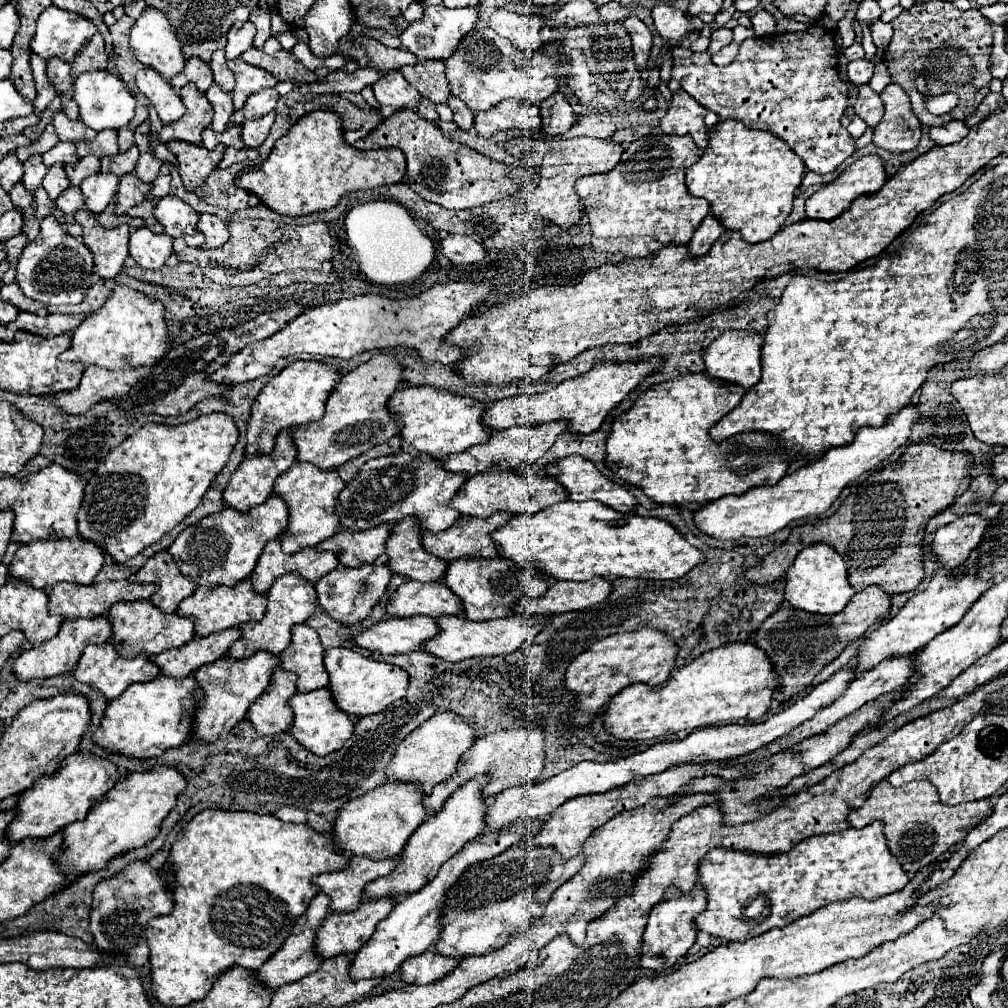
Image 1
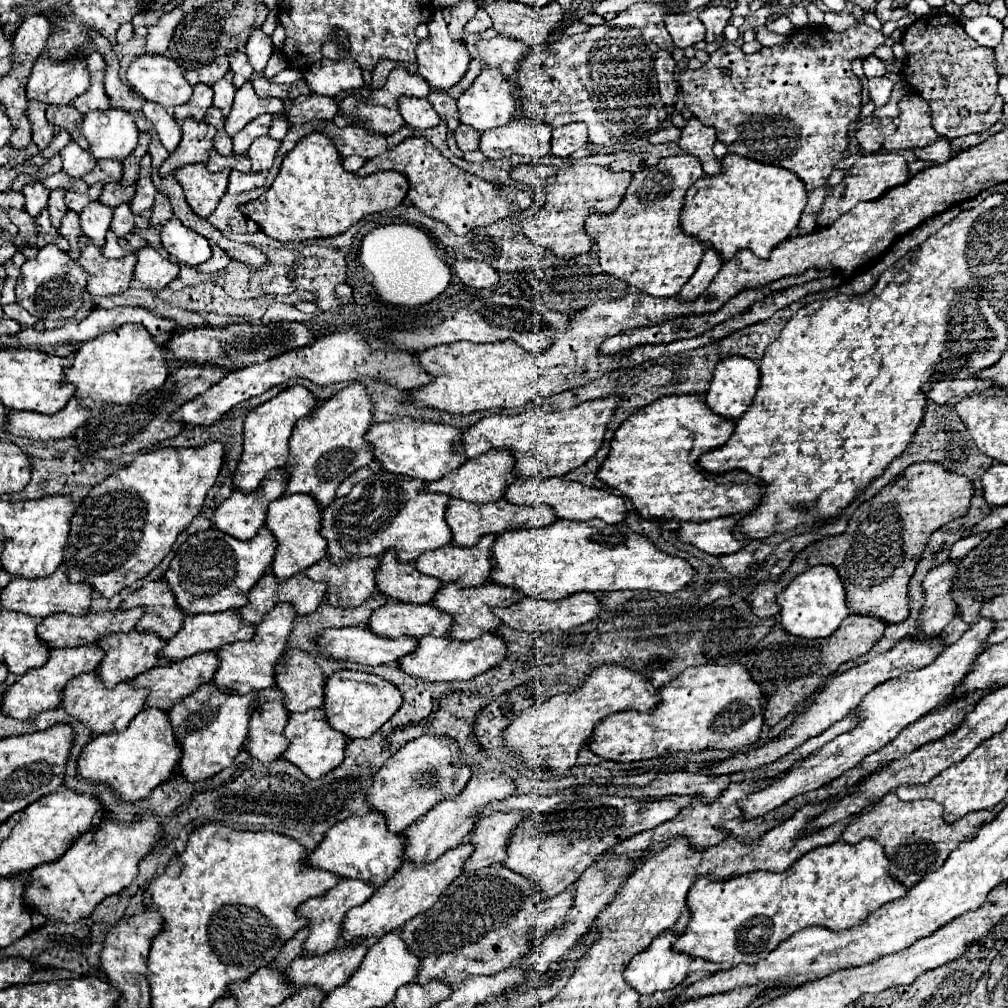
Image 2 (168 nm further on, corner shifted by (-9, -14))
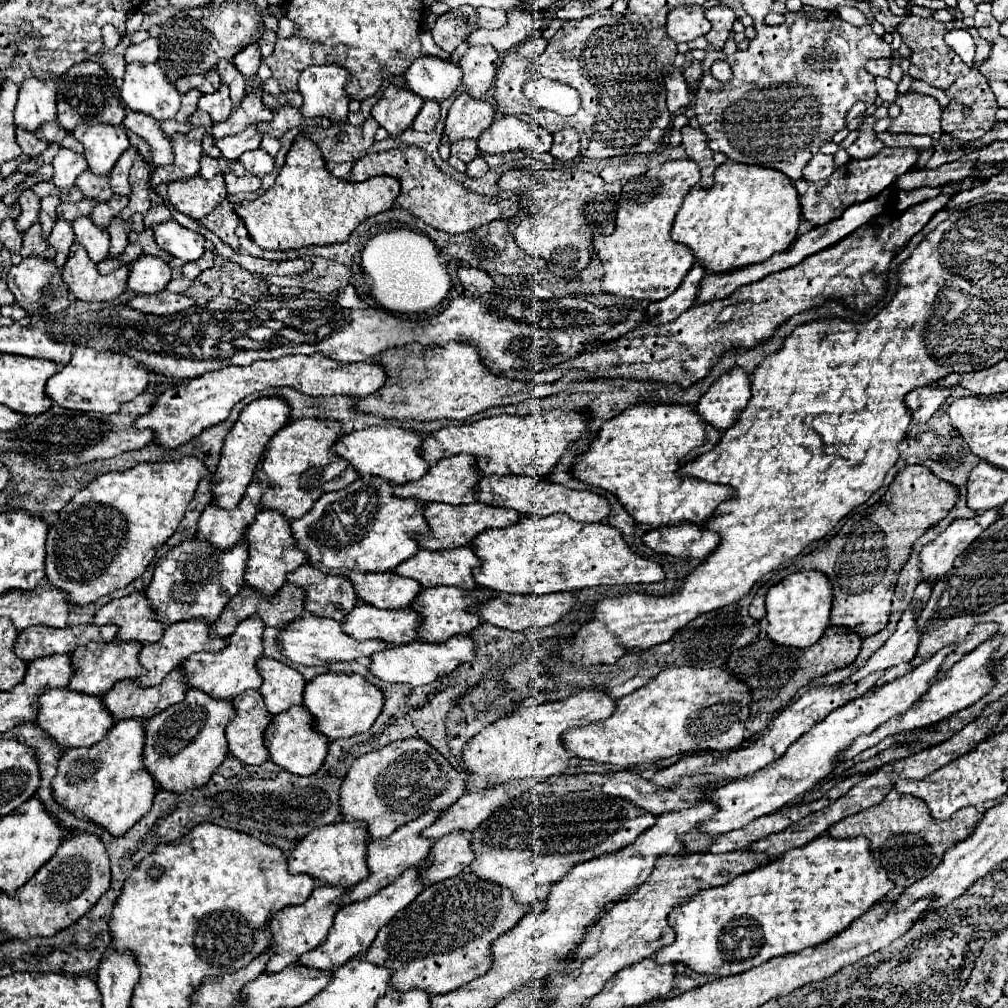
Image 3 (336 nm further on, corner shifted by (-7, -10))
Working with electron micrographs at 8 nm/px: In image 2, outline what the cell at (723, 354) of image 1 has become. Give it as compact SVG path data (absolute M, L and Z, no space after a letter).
M744 356L724 358L712 376L706 404L720 416L738 420L752 404L760 386L760 368Z

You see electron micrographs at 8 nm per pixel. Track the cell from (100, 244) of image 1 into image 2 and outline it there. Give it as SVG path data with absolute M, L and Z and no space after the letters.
M84 234L80 236L80 266L90 274L90 280L86 284L88 292L94 296L110 296L110 294L122 294L130 288L130 280L134 278L134 266L136 266L136 252L126 254L120 260L104 258L100 248L92 244Z

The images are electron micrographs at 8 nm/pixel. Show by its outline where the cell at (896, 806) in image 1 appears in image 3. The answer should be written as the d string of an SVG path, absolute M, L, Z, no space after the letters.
M892 788L880 804L836 822L828 830L828 834L832 838L850 838L850 836L868 838L872 856L882 864L882 868L886 868L890 880L896 886L906 888L906 886L912 886L916 880L928 876L942 862L944 852L948 848L962 842L974 832L980 818L982 818L982 812L974 806L968 806L954 812L950 820L944 820L944 822L934 820L924 800L918 800L916 796L910 796L910 794L898 794Z

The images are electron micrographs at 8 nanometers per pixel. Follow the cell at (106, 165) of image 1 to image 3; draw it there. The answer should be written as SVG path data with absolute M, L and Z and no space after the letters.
M112 196L110 202L104 202L104 204L98 204L92 212L92 222L98 226L98 228L108 228L110 220L128 204L128 198L126 196Z

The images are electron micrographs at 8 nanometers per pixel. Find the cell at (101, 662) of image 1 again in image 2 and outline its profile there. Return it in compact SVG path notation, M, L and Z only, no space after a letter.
M96 672L80 674L70 680L64 688L62 708L74 714L82 724L86 724L94 734L124 730L126 724L144 708L144 700L148 698L148 688L136 688L130 682L120 682L114 688L106 688L102 678Z

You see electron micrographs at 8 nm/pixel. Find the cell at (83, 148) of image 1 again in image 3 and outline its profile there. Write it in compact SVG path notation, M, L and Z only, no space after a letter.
M86 170L76 178L76 186L84 194L84 198L92 198L96 202L108 202L112 198L108 176L96 176Z

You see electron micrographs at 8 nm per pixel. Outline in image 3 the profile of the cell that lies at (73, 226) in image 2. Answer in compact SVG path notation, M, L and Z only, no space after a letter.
M58 220L52 234L48 236L48 244L50 248L56 250L56 258L54 258L54 264L62 270L66 258L68 258L68 250L70 246L74 244L74 230L72 230L72 224L66 222L66 220Z

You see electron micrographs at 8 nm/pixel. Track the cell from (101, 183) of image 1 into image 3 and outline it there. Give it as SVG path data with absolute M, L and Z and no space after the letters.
M78 218L72 222L74 234L76 234L76 242L84 246L84 250L88 252L92 262L102 262L108 258L108 248L110 248L110 240L108 240L108 232L100 230L90 218Z

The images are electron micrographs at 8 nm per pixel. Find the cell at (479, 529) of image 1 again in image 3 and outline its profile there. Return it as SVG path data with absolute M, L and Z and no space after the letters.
M470 546L452 550L418 550L412 558L394 568L396 574L414 578L422 588L430 586L460 586L464 590L474 590L476 582L472 568L478 566L478 556Z

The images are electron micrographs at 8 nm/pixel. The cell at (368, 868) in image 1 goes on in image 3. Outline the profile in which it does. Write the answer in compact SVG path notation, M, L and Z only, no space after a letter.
M316 886L314 892L310 894L310 898L300 904L300 906L286 906L282 908L278 914L272 916L272 920L268 922L268 930L272 934L272 940L268 944L268 950L272 952L268 964L266 964L266 972L264 974L274 974L284 970L286 966L292 966L298 956L314 950L316 946L322 944L322 940L326 940L328 930L332 926L332 918L338 912L338 904L334 902L338 896L342 896L342 892L346 892L346 888L336 888L336 886Z

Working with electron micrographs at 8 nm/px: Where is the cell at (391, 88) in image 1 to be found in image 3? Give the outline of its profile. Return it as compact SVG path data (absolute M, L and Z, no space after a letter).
M426 100L422 110L418 112L412 128L418 130L418 132L432 132L436 122L440 118L440 104L438 102L432 102L432 100Z

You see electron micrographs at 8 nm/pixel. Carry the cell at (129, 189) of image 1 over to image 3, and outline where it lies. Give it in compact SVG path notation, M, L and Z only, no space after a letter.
M120 216L112 218L110 226L108 226L108 234L110 234L110 256L118 258L126 244L128 244L128 230L130 230L130 224L124 222Z

